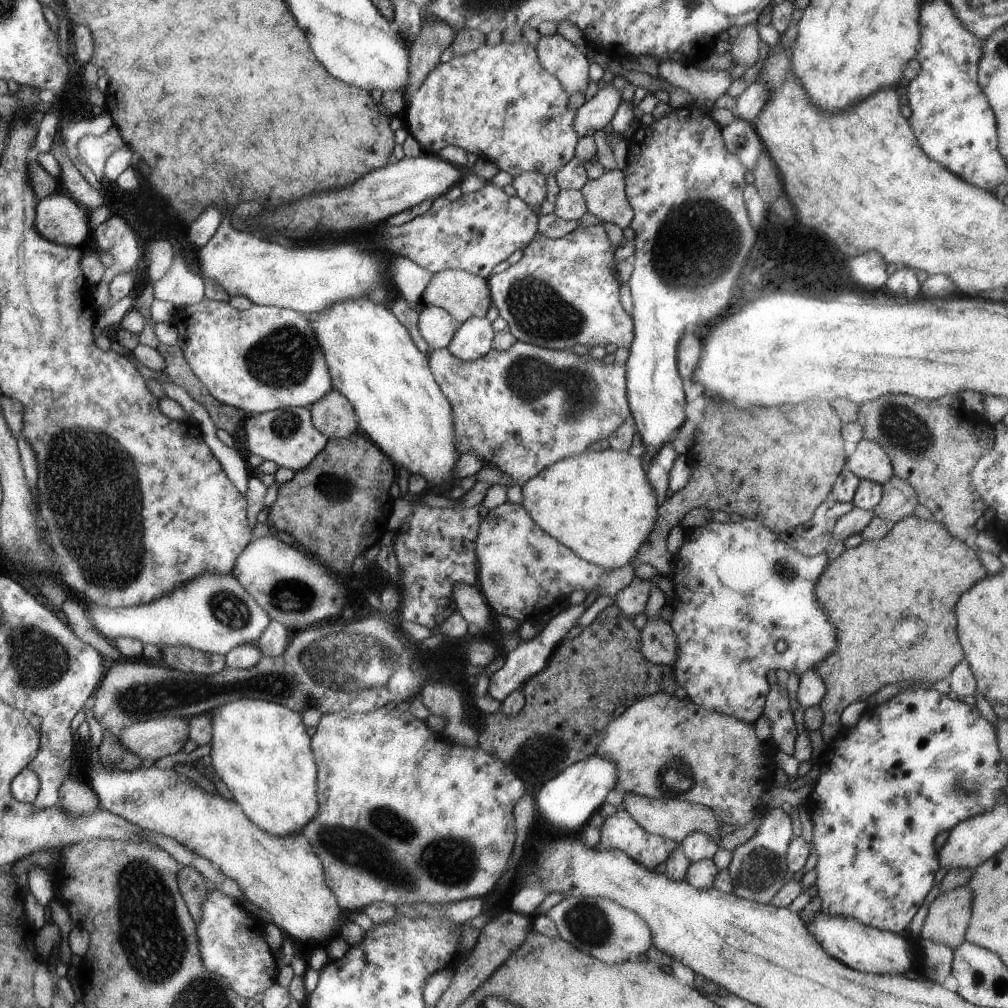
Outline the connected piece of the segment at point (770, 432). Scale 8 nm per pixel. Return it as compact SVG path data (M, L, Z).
M710 399L704 403L702 414L695 420L696 436L692 448L686 454L691 466L690 480L684 488L674 492L659 505L658 516L650 534L630 562L634 568L640 564L650 564L658 570L659 576L669 579L673 572L674 555L666 547L668 534L674 526L681 525L684 516L693 508L704 507L712 512L722 510L732 516L743 516L744 519L763 524L779 535L799 524L807 523L812 518L816 508L830 497L832 487L840 472L846 468L847 462L844 455L844 438L840 433L843 422L828 402L820 402L816 408L810 408L806 404L778 408L752 406L748 416L748 410L738 410L728 404L716 404Z

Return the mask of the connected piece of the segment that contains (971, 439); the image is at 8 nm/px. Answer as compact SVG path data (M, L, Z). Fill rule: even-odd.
M892 394L881 396L880 398L869 400L859 404L859 417L857 420L858 424L863 428L863 438L867 441L875 442L879 444L889 456L893 466L893 473L896 477L902 480L906 480L912 485L912 488L916 489L919 503L922 506L926 506L930 512L932 512L932 520L935 523L940 523L947 528L947 531L960 542L965 542L966 538L974 532L974 525L976 520L980 516L984 515L987 509L987 504L982 500L974 491L973 484L971 483L971 470L972 467L976 464L976 461L984 456L987 452L991 451L991 448L995 440L994 426L992 423L988 423L985 416L980 416L974 413L969 413L964 410L958 396L946 395L942 398L936 400L926 400L926 399L917 399L910 395L903 394Z

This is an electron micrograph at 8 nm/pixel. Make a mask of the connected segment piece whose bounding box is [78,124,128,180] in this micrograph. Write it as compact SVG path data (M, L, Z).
M116 125L101 136L84 135L79 141L80 156L88 168L101 180L105 180L105 162L116 152L128 148Z

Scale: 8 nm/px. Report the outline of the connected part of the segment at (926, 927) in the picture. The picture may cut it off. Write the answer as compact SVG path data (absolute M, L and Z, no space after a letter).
M964 886L940 893L928 905L920 938L945 944L952 950L965 941L965 932L971 921L971 892Z

